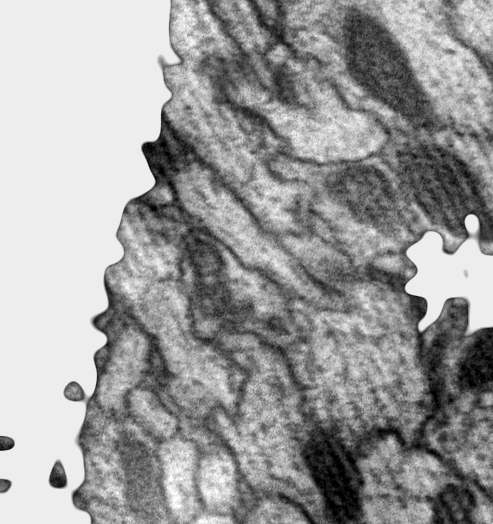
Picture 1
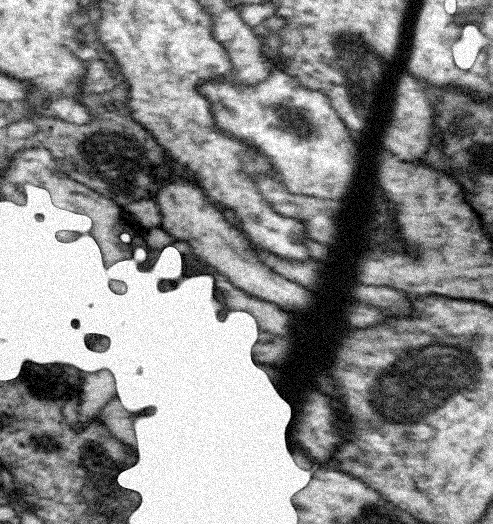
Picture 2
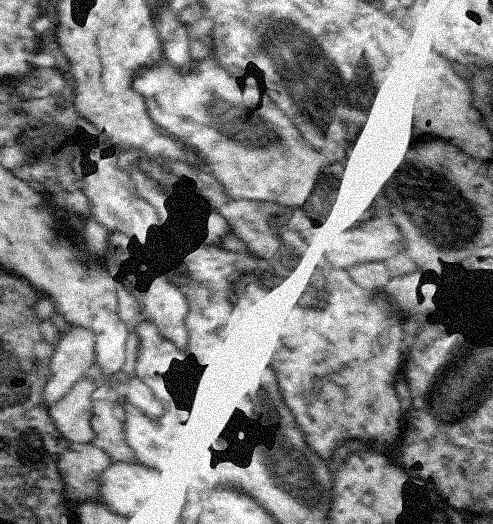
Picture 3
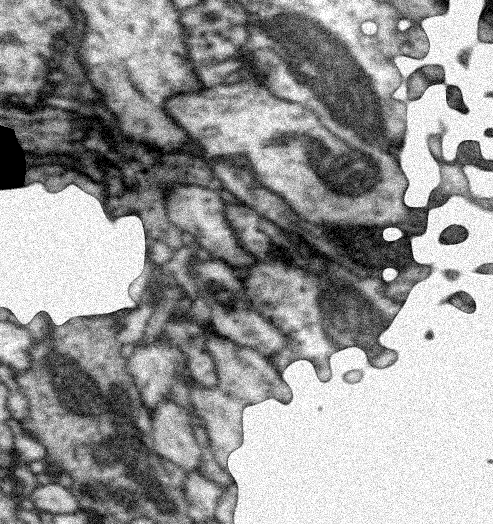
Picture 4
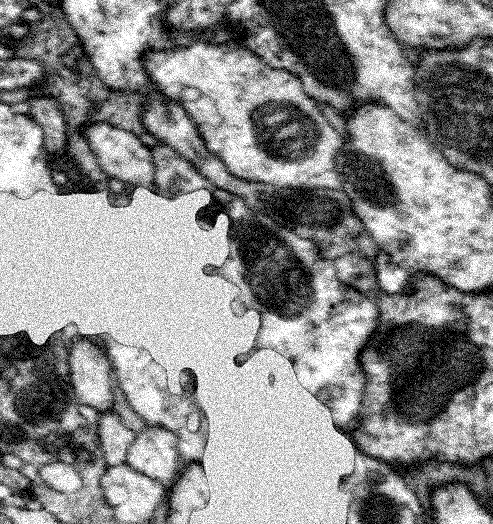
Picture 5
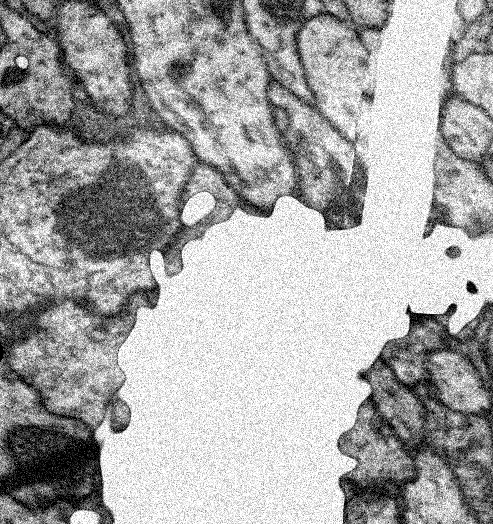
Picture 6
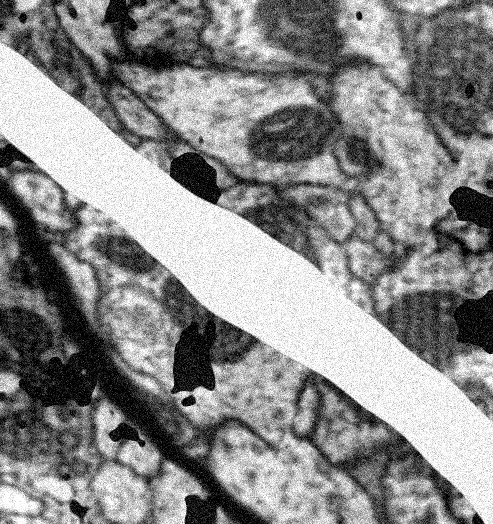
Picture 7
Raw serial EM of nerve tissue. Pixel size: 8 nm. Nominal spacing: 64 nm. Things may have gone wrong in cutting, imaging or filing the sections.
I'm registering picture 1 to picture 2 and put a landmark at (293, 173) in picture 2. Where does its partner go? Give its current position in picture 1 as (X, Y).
(294, 141)

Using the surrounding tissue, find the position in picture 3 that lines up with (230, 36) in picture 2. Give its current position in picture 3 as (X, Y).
(169, 34)

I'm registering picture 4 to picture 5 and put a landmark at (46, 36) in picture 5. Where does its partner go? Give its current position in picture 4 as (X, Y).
(62, 84)

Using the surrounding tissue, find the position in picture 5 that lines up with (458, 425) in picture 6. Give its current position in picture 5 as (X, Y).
(97, 103)

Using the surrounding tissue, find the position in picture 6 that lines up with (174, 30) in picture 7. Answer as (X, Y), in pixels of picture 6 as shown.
(365, 521)

